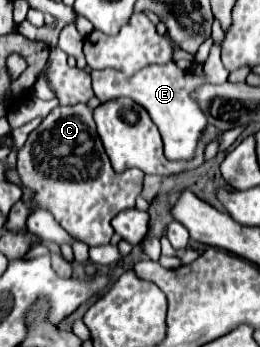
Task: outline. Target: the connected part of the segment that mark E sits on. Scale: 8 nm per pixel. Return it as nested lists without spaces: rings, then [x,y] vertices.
[[[213,42],[211,46],[211,56],[205,62],[205,76],[197,78],[191,74],[191,70],[181,70],[177,68],[175,62],[169,64],[151,64],[145,66],[143,70],[139,70],[133,76],[125,76],[119,70],[113,68],[105,68],[105,70],[91,70],[91,78],[93,78],[93,92],[95,96],[105,102],[105,100],[113,100],[119,96],[127,96],[131,100],[135,100],[137,104],[141,104],[143,108],[147,108],[151,120],[155,122],[155,126],[161,132],[161,138],[165,142],[165,154],[169,160],[191,160],[195,154],[195,146],[197,140],[201,136],[201,130],[205,130],[207,126],[207,118],[205,114],[199,110],[199,106],[191,100],[191,90],[195,90],[201,84],[217,84],[217,82],[225,82],[229,72],[223,66],[221,58],[219,58],[219,46]]]

